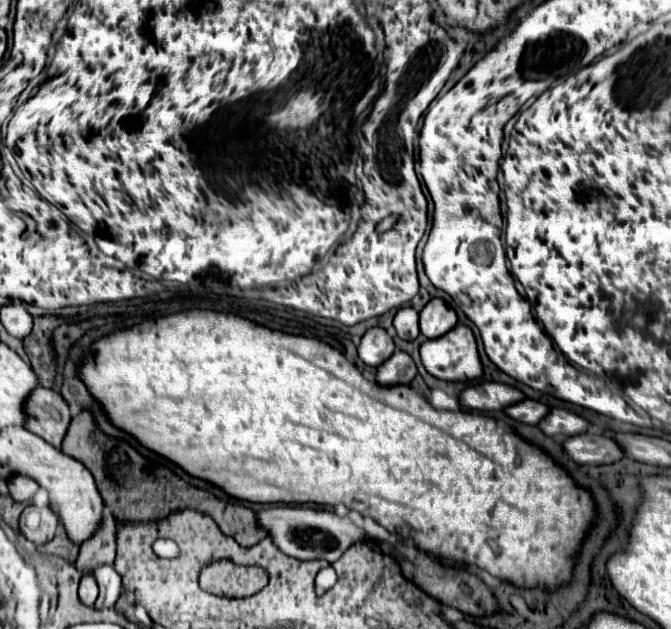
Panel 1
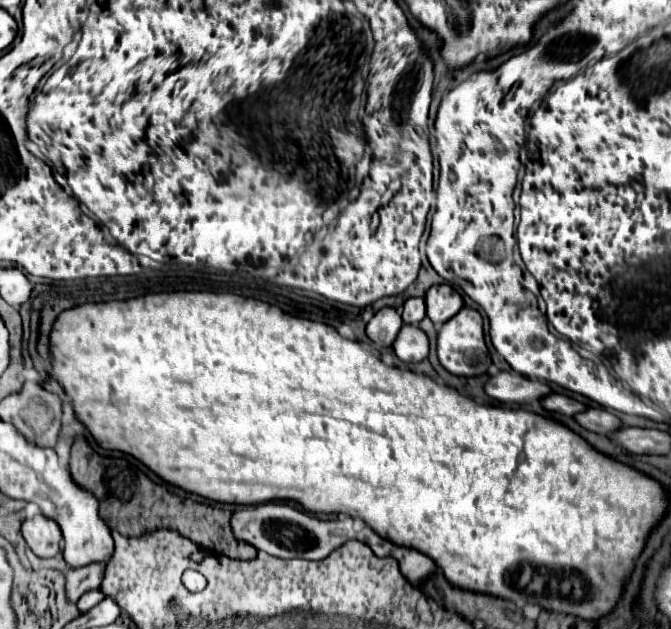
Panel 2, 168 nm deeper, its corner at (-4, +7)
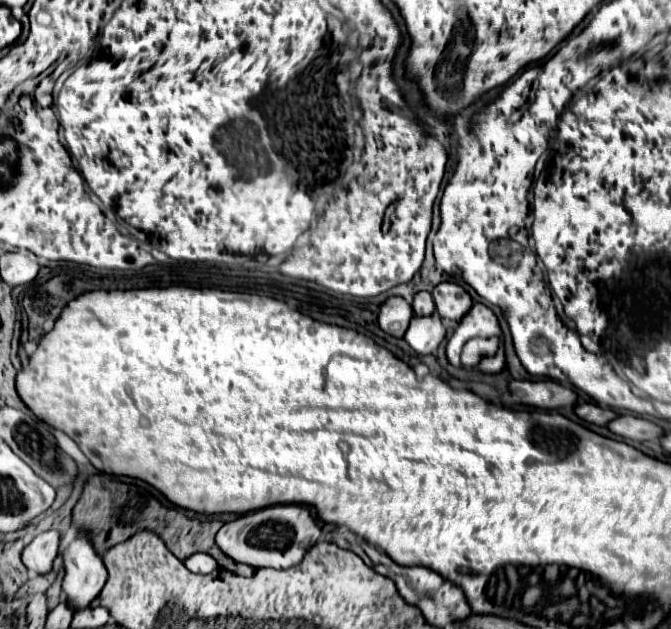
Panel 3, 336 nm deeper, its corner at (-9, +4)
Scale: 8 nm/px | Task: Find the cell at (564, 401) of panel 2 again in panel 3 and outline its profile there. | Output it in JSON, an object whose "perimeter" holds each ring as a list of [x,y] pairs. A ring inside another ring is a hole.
{"perimeter":[[[588,402],[578,404],[574,410],[576,410],[576,414],[578,414],[582,420],[586,420],[586,422],[590,422],[590,424],[598,424],[598,426],[606,426],[608,422],[612,422],[614,418],[618,418],[618,414],[616,414],[614,410],[600,408],[600,406],[588,404]]]}

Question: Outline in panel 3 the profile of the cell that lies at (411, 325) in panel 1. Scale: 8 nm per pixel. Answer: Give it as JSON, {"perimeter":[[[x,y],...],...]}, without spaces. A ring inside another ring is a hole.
{"perimeter":[[[426,290],[418,292],[418,294],[414,296],[412,308],[414,308],[416,316],[430,316],[430,314],[436,310],[434,300],[432,300],[432,294],[430,294],[430,292],[426,292]]]}

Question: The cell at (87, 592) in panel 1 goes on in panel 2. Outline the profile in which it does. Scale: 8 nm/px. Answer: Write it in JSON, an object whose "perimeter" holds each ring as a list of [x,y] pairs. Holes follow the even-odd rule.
{"perimeter":[[[91,589],[91,591],[87,591],[87,593],[81,595],[81,599],[77,601],[77,607],[79,607],[81,613],[85,613],[85,611],[89,611],[89,607],[97,605],[103,597],[105,597],[105,595],[101,593],[101,589]]]}

